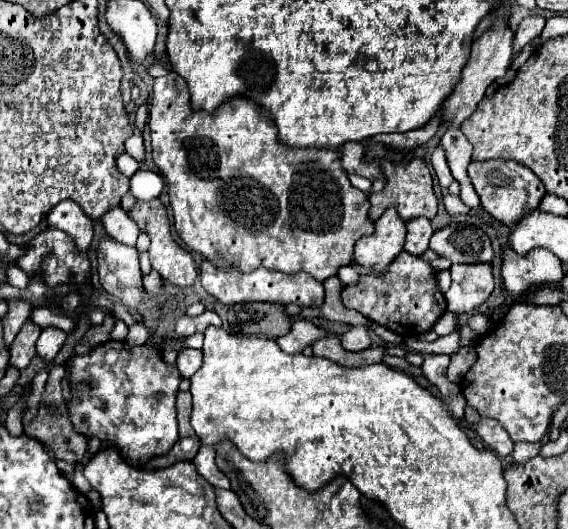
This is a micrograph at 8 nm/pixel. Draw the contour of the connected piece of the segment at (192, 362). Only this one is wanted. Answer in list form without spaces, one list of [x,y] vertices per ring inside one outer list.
[[[186,348],[186,350],[182,350],[182,352],[178,354],[176,366],[178,366],[182,378],[192,378],[194,372],[198,372],[200,364],[202,364],[202,352],[200,352],[200,350]]]

